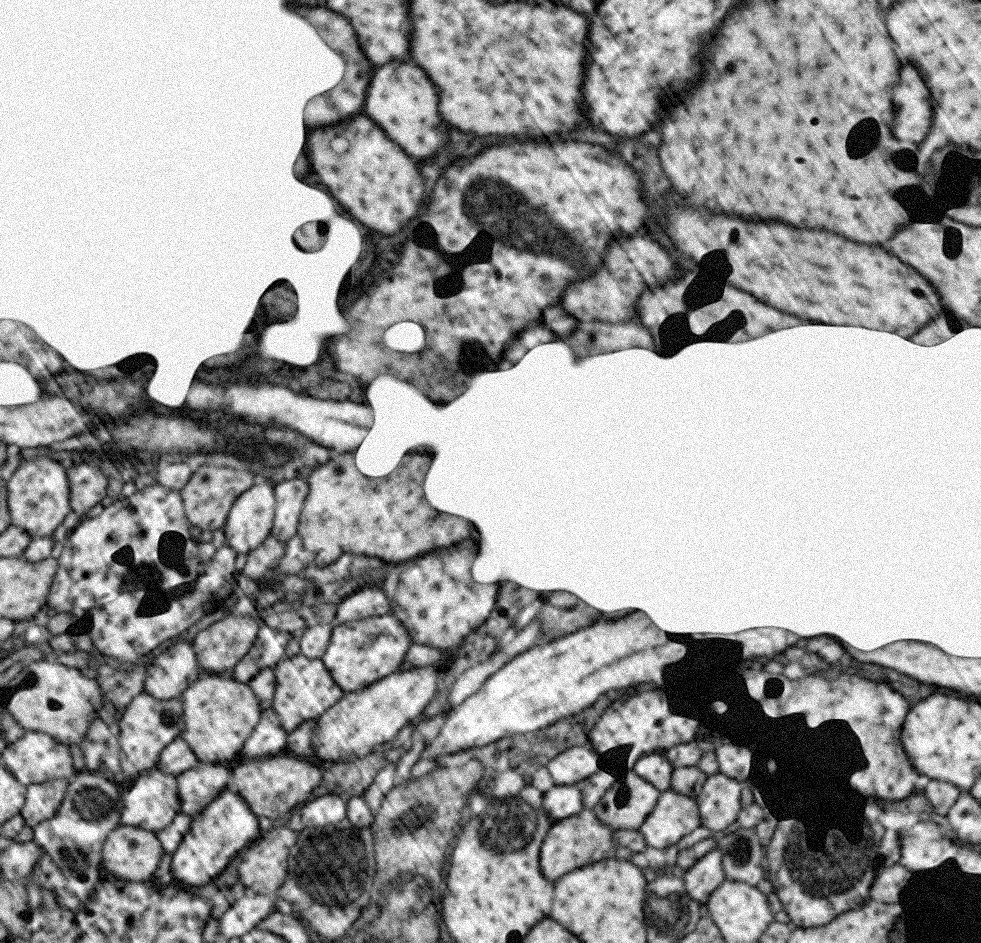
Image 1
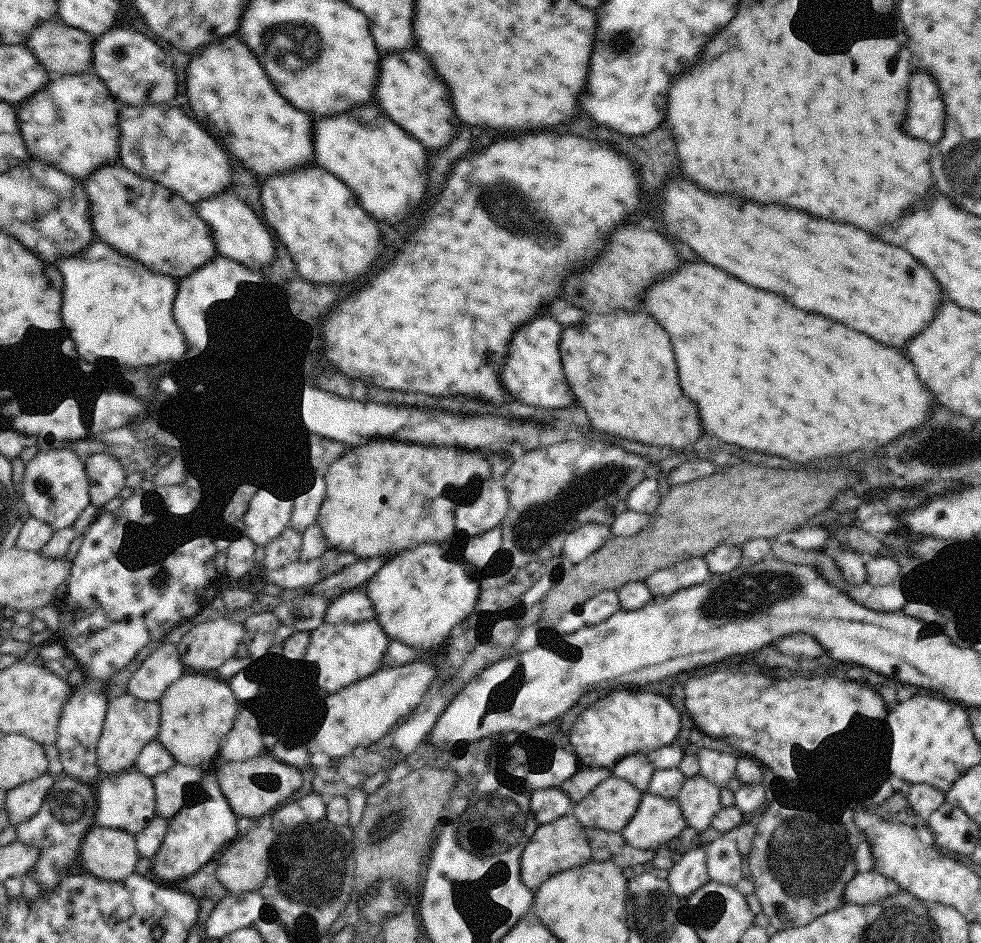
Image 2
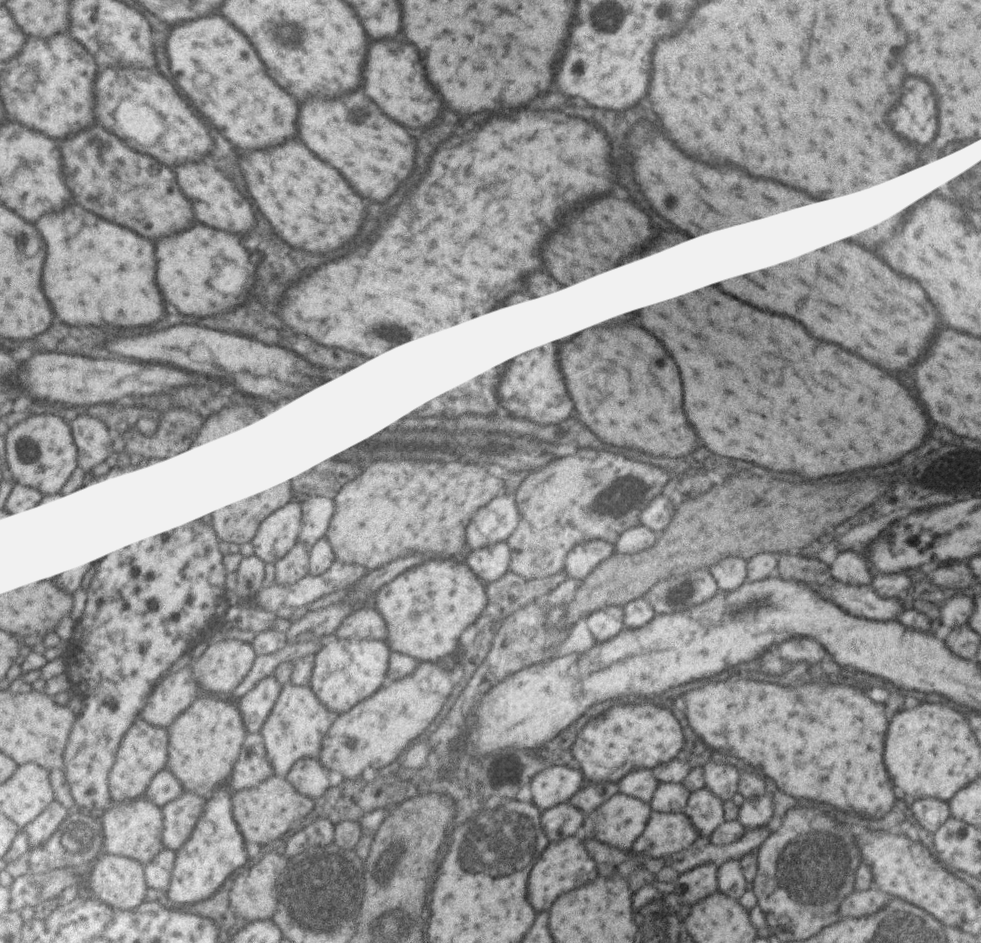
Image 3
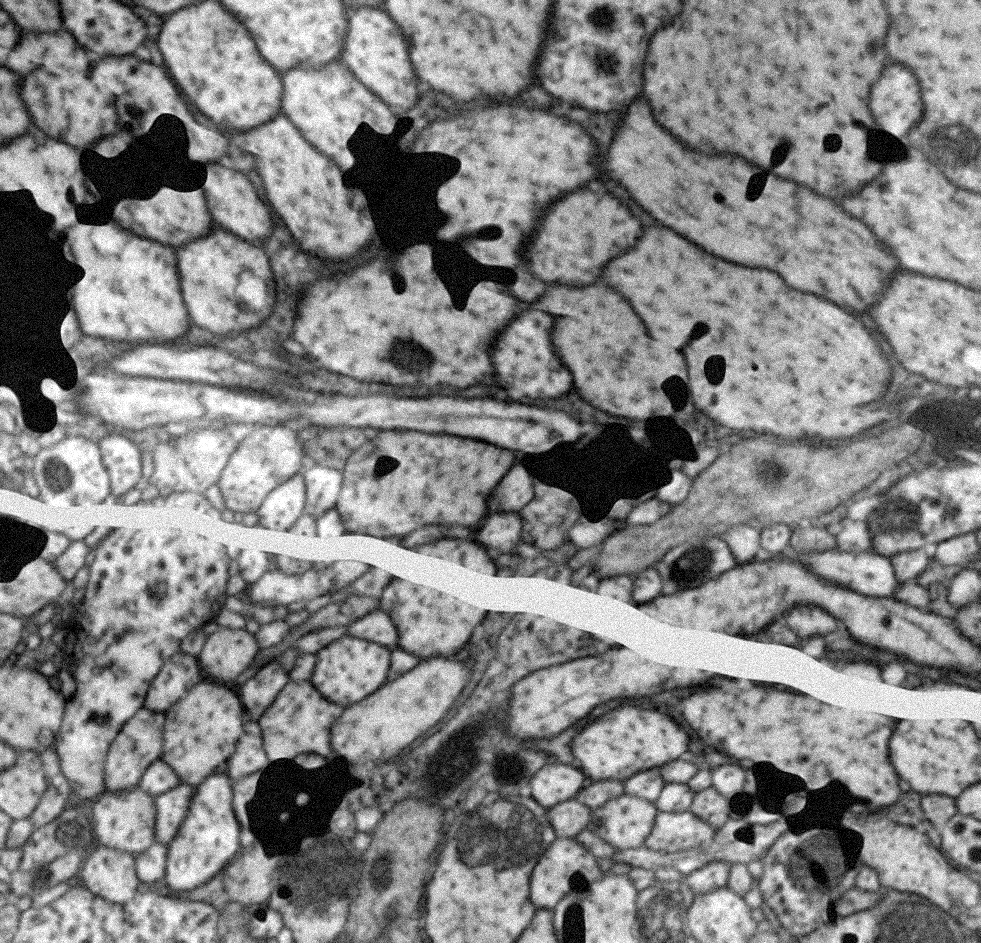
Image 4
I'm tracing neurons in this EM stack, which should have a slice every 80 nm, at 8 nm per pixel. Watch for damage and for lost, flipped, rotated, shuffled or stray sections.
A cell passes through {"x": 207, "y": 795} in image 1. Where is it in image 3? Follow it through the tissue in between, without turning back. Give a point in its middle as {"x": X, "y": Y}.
{"x": 181, "y": 817}

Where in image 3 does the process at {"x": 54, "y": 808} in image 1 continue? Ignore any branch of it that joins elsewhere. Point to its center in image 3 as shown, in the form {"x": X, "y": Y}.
{"x": 42, "y": 830}

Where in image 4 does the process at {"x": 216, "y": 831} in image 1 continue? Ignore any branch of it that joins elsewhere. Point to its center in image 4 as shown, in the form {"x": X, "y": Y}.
{"x": 209, "y": 840}

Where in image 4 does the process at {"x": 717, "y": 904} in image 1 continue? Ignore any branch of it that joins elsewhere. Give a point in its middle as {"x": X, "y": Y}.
{"x": 718, "y": 920}

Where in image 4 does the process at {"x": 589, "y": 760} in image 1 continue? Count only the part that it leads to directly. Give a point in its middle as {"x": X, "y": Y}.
{"x": 555, "y": 783}

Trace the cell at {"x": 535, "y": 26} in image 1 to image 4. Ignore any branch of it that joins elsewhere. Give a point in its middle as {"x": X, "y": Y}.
{"x": 474, "y": 26}

